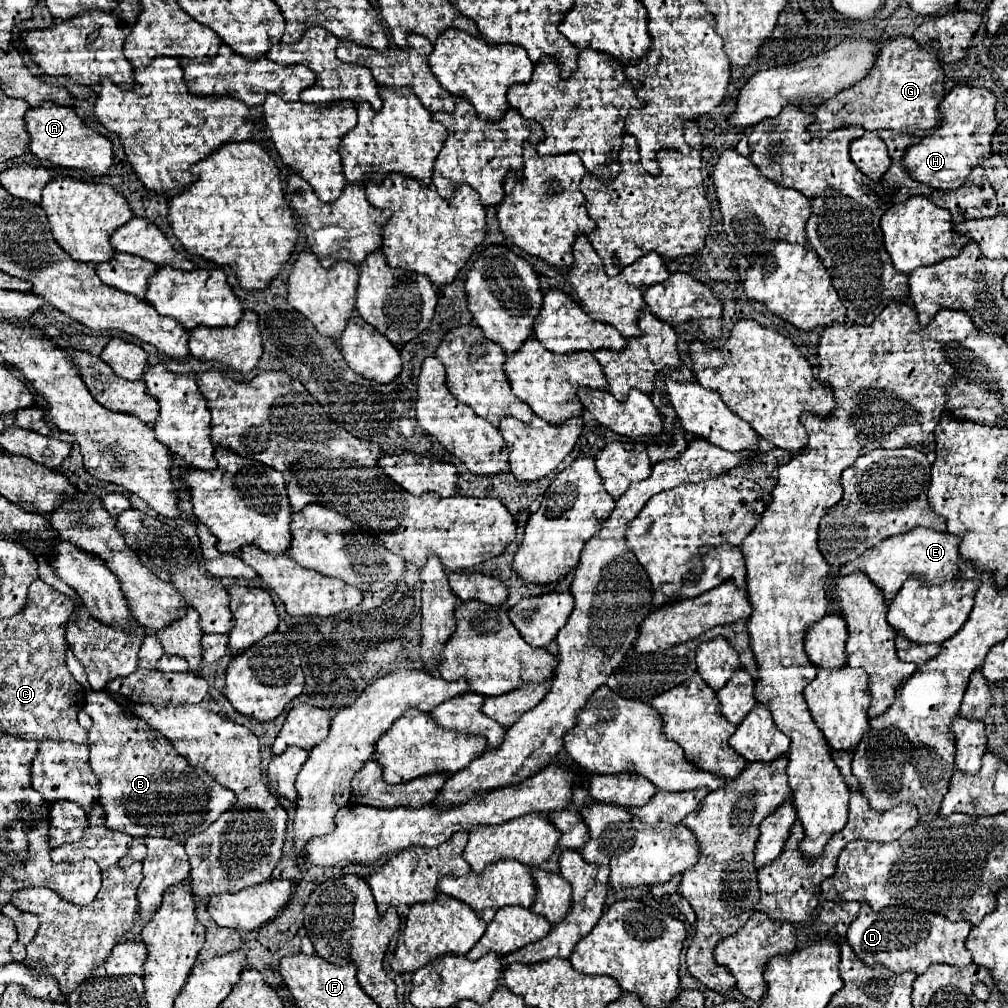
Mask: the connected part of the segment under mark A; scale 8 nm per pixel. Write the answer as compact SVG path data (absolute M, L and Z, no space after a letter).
M44 104L26 112L26 130L30 134L30 152L38 160L48 160L64 170L86 170L96 176L104 176L114 166L112 142L88 128L72 108L58 104Z

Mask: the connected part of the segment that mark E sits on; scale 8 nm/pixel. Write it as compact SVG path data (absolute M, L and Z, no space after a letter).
M914 528L906 534L892 536L872 546L860 558L844 564L840 568L840 574L852 574L856 570L862 570L864 574L870 576L874 584L882 588L886 602L890 602L896 596L896 590L900 590L902 584L908 580L908 576L922 576L924 580L930 582L946 582L956 578L960 574L958 546L960 546L960 536L948 532L936 532L930 528Z

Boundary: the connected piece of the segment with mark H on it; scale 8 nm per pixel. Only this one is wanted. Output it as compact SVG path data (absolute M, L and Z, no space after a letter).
M956 86L946 94L946 98L940 104L940 126L934 130L934 134L924 136L920 144L912 144L906 148L902 164L910 178L928 184L932 188L952 190L964 184L966 176L974 166L980 164L982 158L988 158L992 152L990 142L992 134L998 126L996 112L994 112L996 96L984 88L972 88L972 86Z

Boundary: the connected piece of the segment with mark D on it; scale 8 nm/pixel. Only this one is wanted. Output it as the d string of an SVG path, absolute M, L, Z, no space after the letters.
M862 904L860 914L850 924L844 940L864 964L880 962L894 972L912 970L916 974L924 974L934 962L952 966L972 964L972 956L964 946L970 928L970 922L950 922L942 914L934 912L922 912L906 906L892 906L874 912L868 904Z

